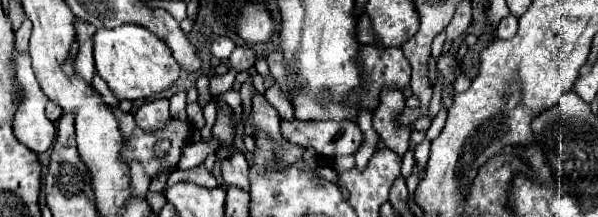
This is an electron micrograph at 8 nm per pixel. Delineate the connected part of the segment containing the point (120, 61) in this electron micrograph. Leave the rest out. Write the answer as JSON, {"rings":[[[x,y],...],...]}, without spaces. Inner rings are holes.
{"rings":[[[123,23],[113,29],[97,27],[95,69],[119,101],[135,101],[139,97],[149,99],[151,95],[171,87],[179,77],[179,63],[175,61],[169,45],[147,27],[133,23]]]}

